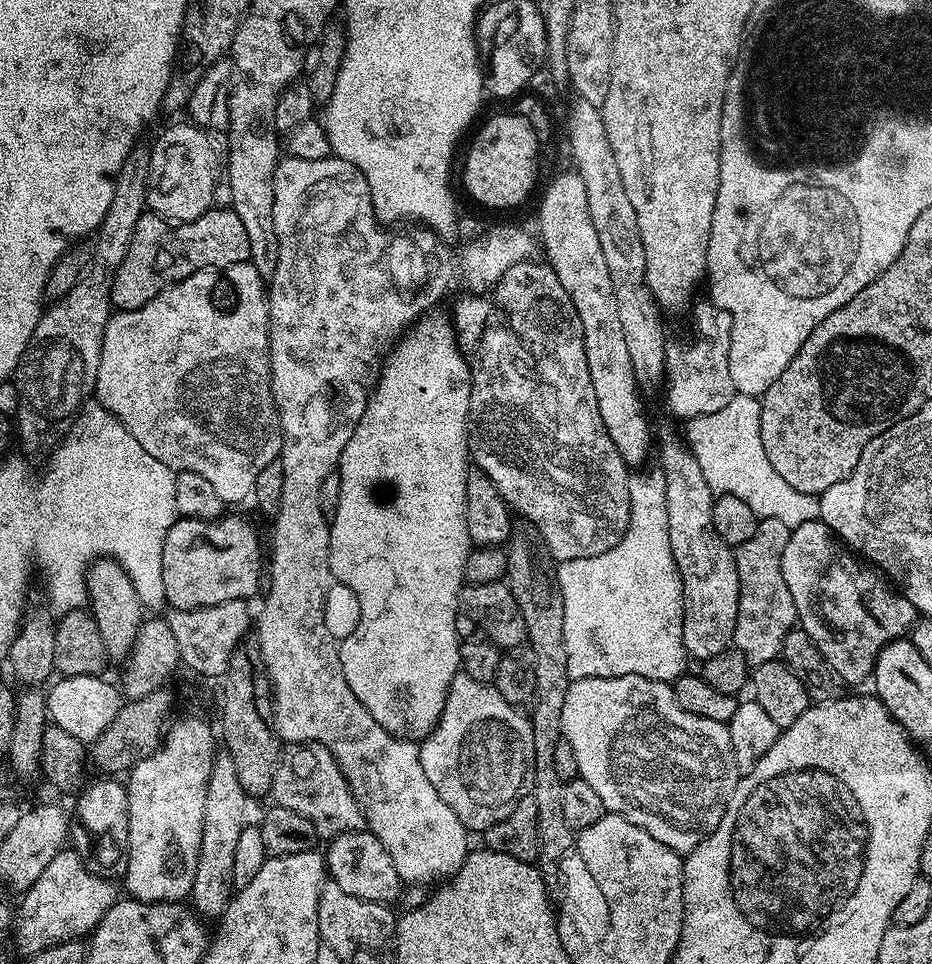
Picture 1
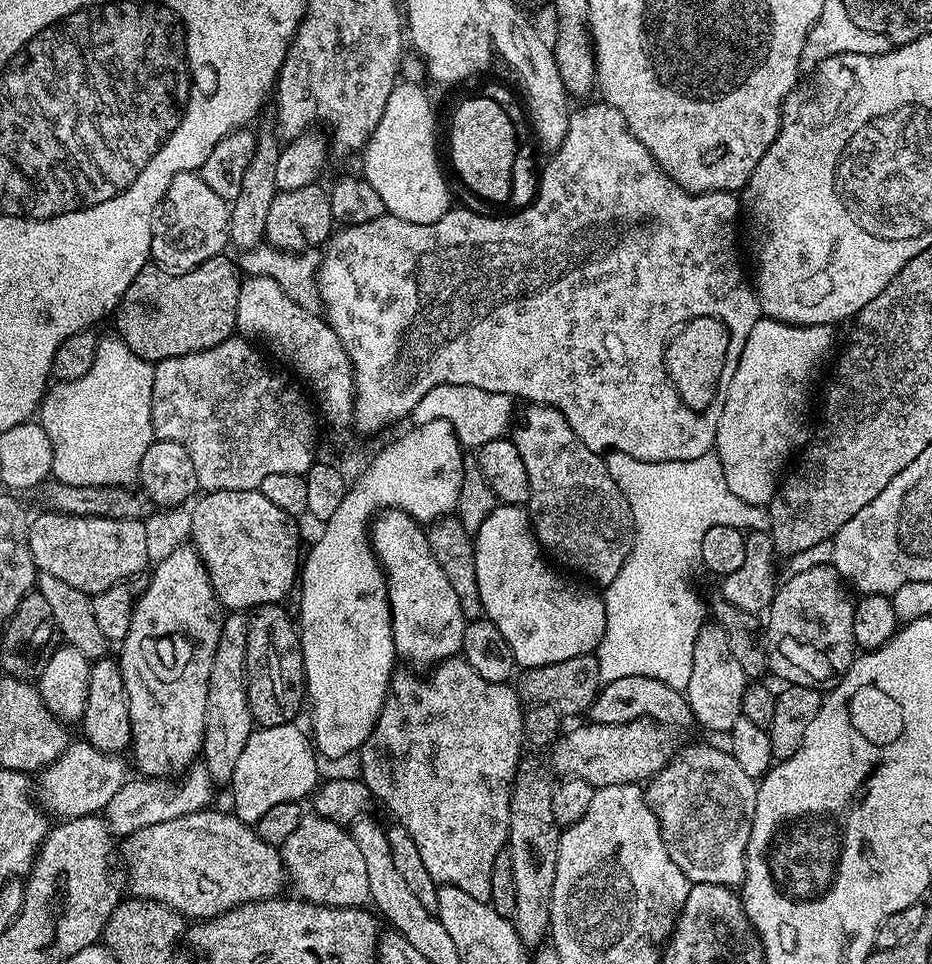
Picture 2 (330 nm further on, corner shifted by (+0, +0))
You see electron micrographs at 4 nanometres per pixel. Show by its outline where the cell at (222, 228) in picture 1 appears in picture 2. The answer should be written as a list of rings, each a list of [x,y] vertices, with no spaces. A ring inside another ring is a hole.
[[[224,254],[215,256],[188,272],[167,272],[159,266],[143,268],[138,278],[130,282],[126,294],[122,294],[120,304],[115,310],[115,331],[119,339],[124,340],[126,346],[130,346],[134,354],[138,354],[138,358],[153,362],[201,352],[218,346],[218,342],[230,339],[237,331],[236,311],[242,273],[237,267],[237,261],[232,258],[227,260],[226,257]]]

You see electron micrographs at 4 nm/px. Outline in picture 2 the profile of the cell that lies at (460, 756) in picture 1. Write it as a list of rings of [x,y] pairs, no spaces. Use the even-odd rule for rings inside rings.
[[[389,508],[373,519],[370,539],[372,550],[388,580],[388,601],[392,610],[392,633],[397,657],[412,666],[435,666],[443,660],[453,659],[464,647],[466,621],[462,606],[458,606],[458,594],[454,594],[442,566],[438,566],[438,558],[434,558],[428,533],[421,521],[406,512]]]

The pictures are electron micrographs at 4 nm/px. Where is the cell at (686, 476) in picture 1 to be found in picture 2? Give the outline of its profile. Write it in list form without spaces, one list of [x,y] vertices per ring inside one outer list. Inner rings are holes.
[[[715,622],[701,625],[694,642],[694,670],[690,670],[690,682],[686,689],[693,721],[712,732],[727,734],[734,722],[742,719],[742,694],[749,683],[750,678],[742,670],[742,662],[738,662],[738,658],[734,658],[734,653],[730,651],[726,630],[722,630],[722,626]]]

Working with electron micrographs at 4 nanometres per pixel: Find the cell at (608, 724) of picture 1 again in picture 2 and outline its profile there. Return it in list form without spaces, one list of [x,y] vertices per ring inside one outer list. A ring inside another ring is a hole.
[[[692,744],[680,753],[677,751],[664,769],[647,781],[646,799],[658,818],[666,850],[670,850],[670,858],[674,858],[678,870],[682,870],[688,880],[693,884],[740,886],[744,883],[744,859],[754,822],[758,784],[750,778],[750,774],[742,771],[738,762],[734,762],[731,752],[720,748],[711,748],[708,744]]]

